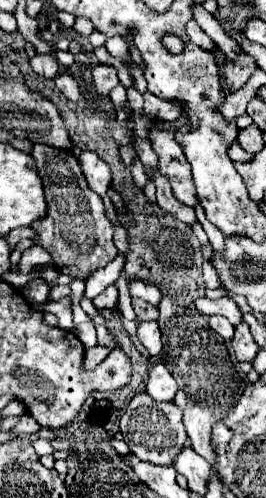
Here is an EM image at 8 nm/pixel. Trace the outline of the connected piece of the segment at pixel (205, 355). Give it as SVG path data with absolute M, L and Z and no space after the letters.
M170 294L162 296L158 310L160 310L158 324L162 330L162 344L164 344L160 358L178 382L174 404L180 406L184 412L184 426L192 450L202 458L206 458L210 464L214 464L216 454L210 446L212 424L228 416L228 412L240 400L240 394L244 392L246 384L242 382L238 372L234 372L234 364L228 356L224 340L210 330L208 316L188 314L186 308L178 306Z

